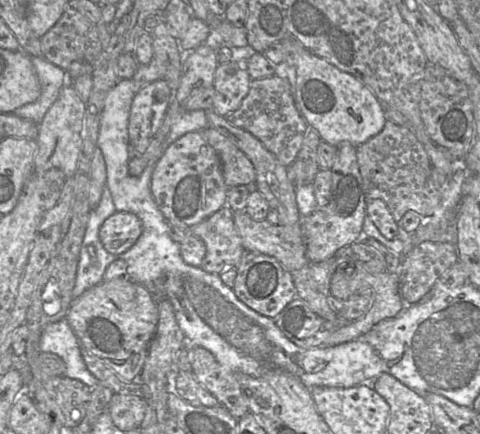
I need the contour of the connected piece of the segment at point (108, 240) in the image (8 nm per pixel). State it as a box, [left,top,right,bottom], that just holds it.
[99,211,142,254]

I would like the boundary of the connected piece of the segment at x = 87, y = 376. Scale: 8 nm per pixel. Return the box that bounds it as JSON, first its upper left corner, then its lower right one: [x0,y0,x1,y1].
[39,319,98,389]

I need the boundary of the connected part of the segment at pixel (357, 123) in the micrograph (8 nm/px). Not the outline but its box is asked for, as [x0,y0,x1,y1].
[293,48,386,147]

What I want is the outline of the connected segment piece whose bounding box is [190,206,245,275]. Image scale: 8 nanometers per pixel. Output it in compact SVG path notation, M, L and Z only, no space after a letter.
M224 206L190 228L206 246L201 268L220 275L225 269L237 266L245 249L234 223L234 212Z

